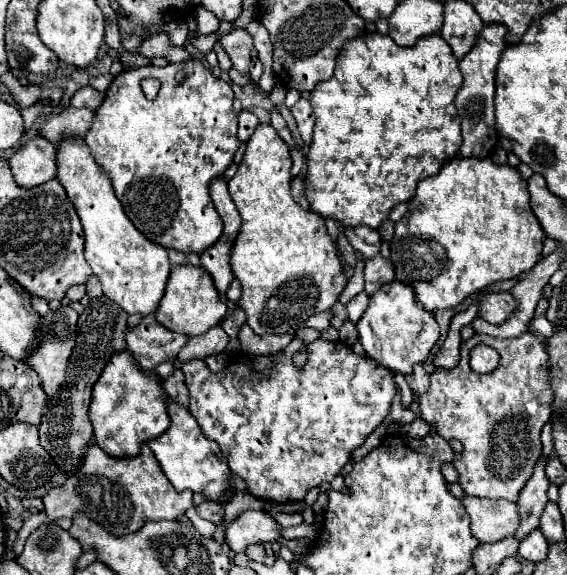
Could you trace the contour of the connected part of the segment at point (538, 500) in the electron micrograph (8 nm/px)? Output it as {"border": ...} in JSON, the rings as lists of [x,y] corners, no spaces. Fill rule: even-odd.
{"border":[[[540,458],[532,478],[522,488],[522,492],[520,492],[518,500],[516,500],[516,504],[520,506],[520,528],[514,532],[514,536],[518,540],[522,540],[528,532],[538,528],[540,514],[542,514],[546,502],[548,502],[546,490],[550,486],[550,482],[548,482],[548,478],[544,474],[544,464],[546,464],[546,458]]]}

